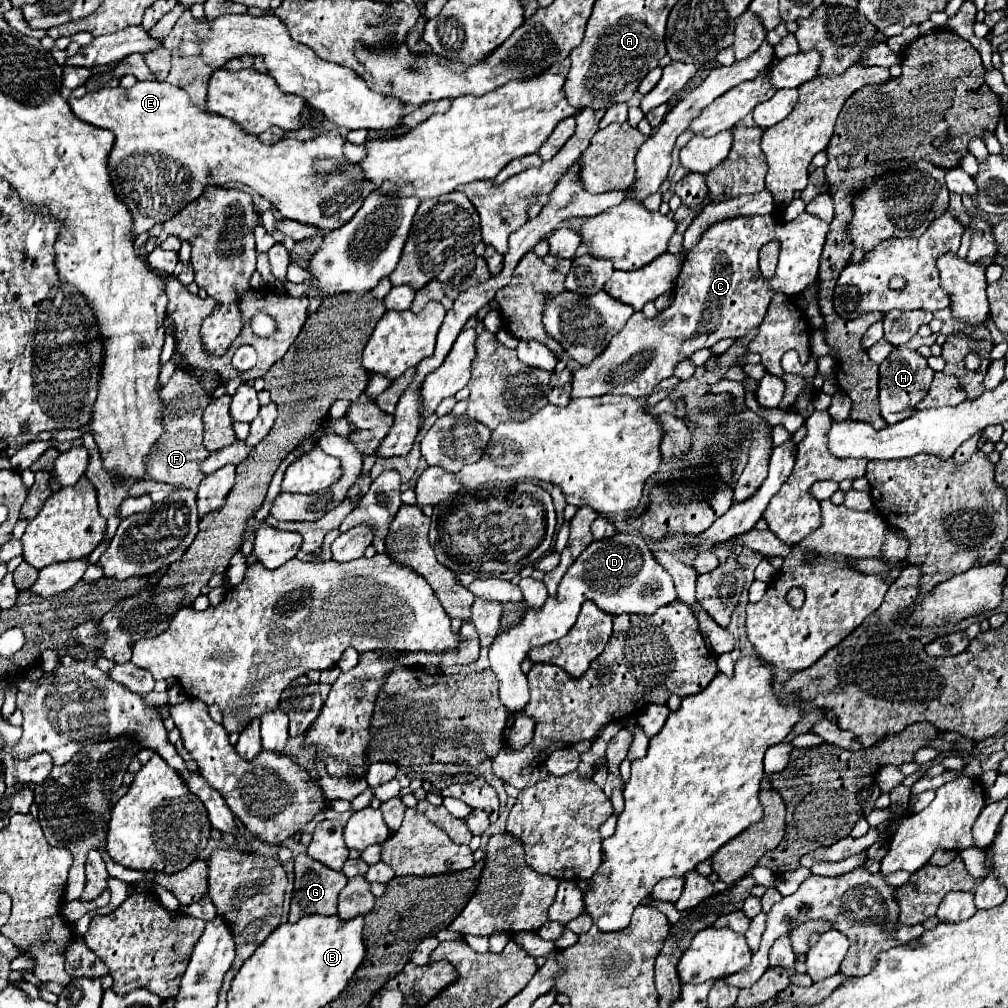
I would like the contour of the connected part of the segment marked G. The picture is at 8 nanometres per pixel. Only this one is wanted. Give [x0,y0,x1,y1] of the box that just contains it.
[289,853,347,923]

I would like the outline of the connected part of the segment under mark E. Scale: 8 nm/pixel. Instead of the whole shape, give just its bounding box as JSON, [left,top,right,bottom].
[69,81,375,237]

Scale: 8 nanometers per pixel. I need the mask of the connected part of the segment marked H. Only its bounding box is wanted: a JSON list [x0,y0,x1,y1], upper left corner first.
[879,347,935,425]

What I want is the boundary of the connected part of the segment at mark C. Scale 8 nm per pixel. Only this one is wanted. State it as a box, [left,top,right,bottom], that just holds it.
[571,213,829,397]

